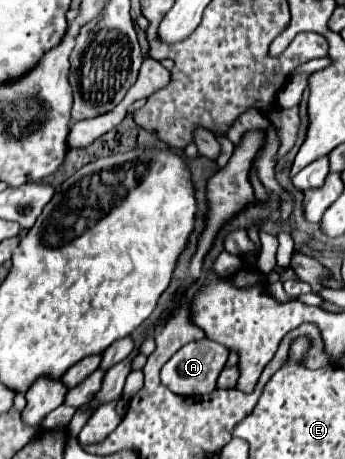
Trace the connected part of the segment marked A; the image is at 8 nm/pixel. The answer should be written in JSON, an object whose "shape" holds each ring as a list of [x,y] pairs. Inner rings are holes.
{"shape":[[[200,339],[194,343],[184,345],[176,355],[172,355],[172,359],[162,367],[162,383],[178,395],[204,395],[204,393],[212,393],[212,389],[216,389],[216,379],[220,375],[220,371],[224,369],[224,363],[228,359],[228,349],[222,347],[216,341],[210,339]]]}

